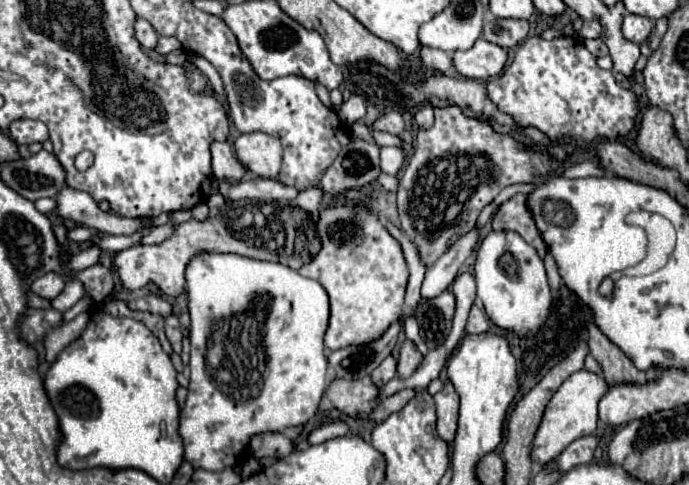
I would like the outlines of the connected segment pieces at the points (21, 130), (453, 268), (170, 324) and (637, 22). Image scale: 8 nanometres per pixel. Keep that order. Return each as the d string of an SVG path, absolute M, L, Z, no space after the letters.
M15 120L9 126L9 138L21 146L21 144L33 144L33 142L45 142L49 138L47 126L37 120Z
M473 228L469 234L461 236L437 262L435 266L427 268L423 286L421 286L421 298L429 300L439 296L441 292L445 292L453 280L457 278L457 274L461 272L461 266L465 264L465 260L471 256L475 244L479 240L479 230Z
M171 314L167 320L165 320L165 334L173 346L173 350L177 354L181 354L181 340L183 340L183 334L181 334L181 328L179 328L179 320L175 314Z
M625 14L623 20L623 36L635 44L641 44L649 38L653 30L653 20L645 18L645 16L637 16L637 14Z

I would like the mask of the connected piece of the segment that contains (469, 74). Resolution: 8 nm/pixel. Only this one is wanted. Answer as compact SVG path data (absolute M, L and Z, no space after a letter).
M479 38L469 50L453 54L453 66L463 78L487 80L501 74L507 62L507 50Z

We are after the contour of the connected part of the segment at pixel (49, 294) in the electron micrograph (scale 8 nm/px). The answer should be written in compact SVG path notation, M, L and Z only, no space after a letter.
M47 272L45 276L37 278L33 284L31 284L31 290L35 294L39 294L41 298L47 298L47 300L53 300L61 290L63 290L65 282L61 282L61 276L55 274L55 272Z

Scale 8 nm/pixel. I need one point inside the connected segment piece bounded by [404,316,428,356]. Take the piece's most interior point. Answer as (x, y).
(411, 327)

